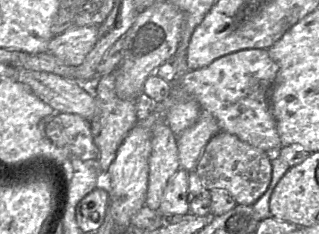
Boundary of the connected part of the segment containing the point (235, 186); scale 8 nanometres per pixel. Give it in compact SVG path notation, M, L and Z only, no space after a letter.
M220 130L205 146L195 171L208 190L224 189L237 204L252 205L265 193L270 184L272 156L240 140L237 136Z

